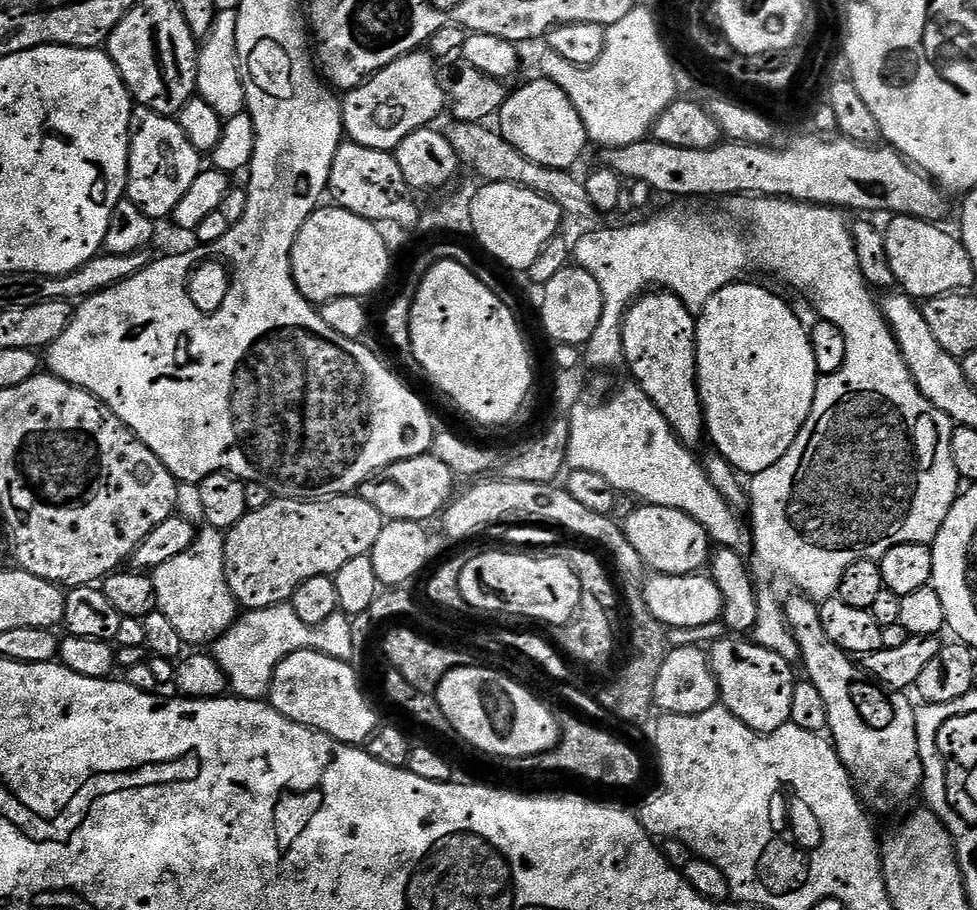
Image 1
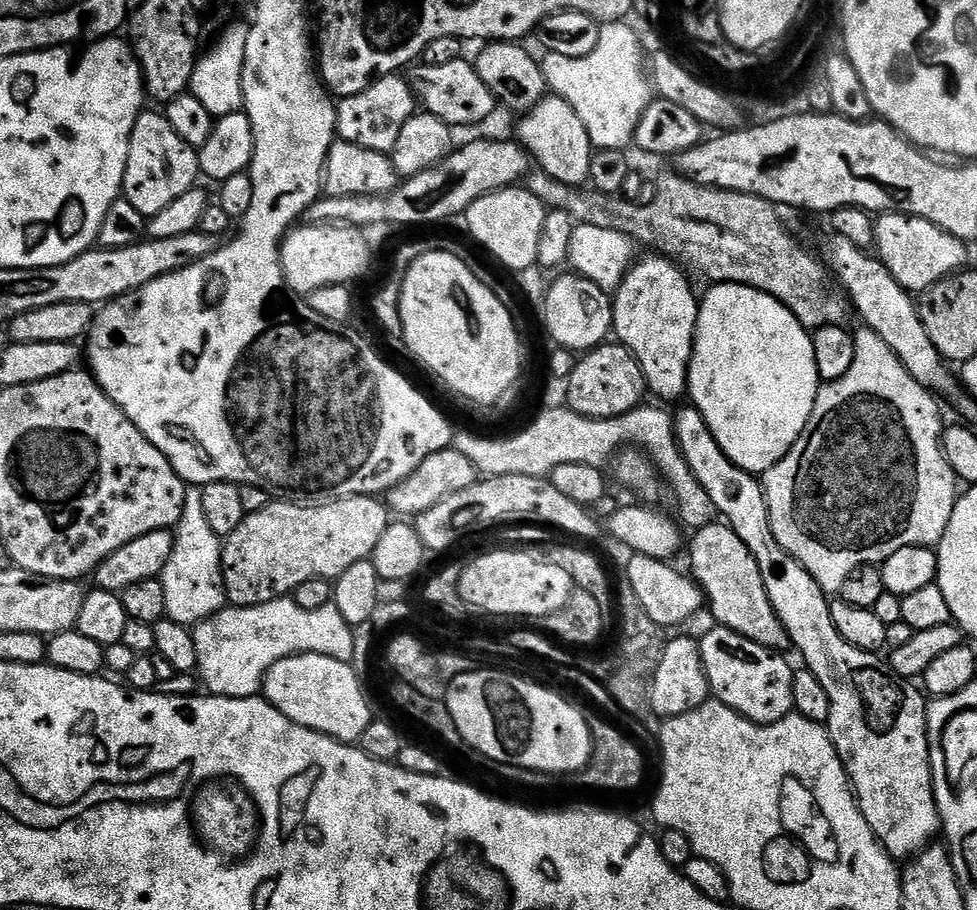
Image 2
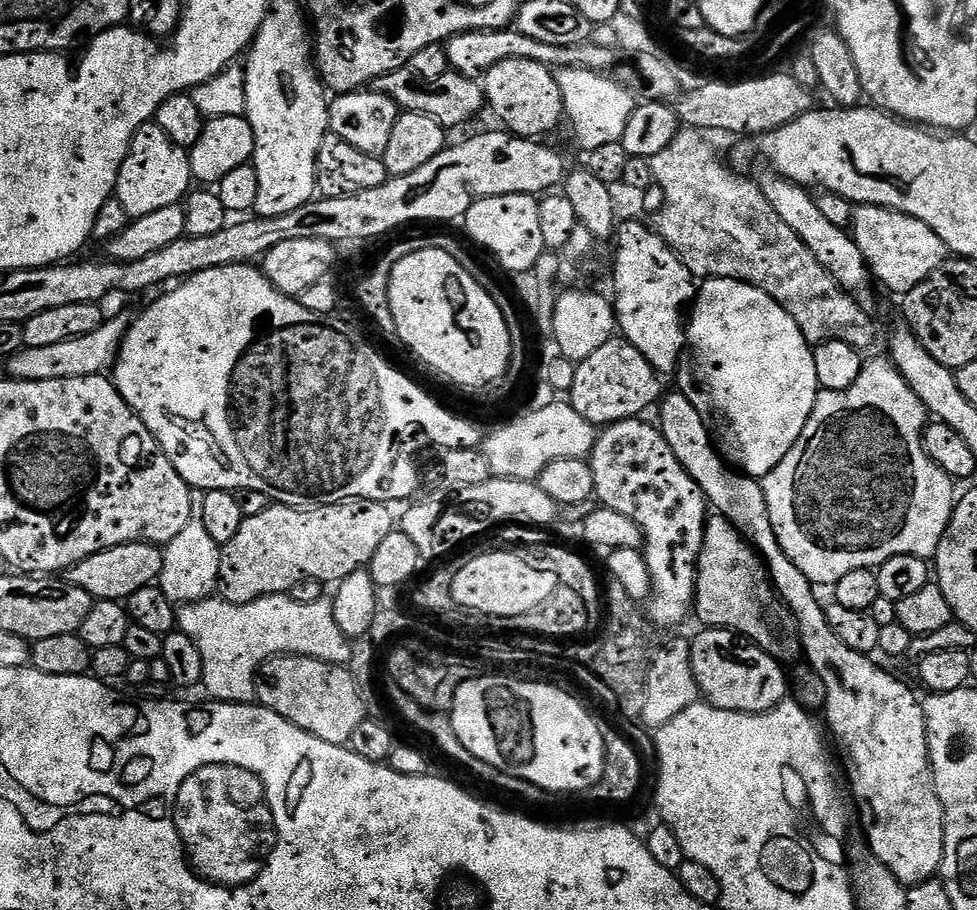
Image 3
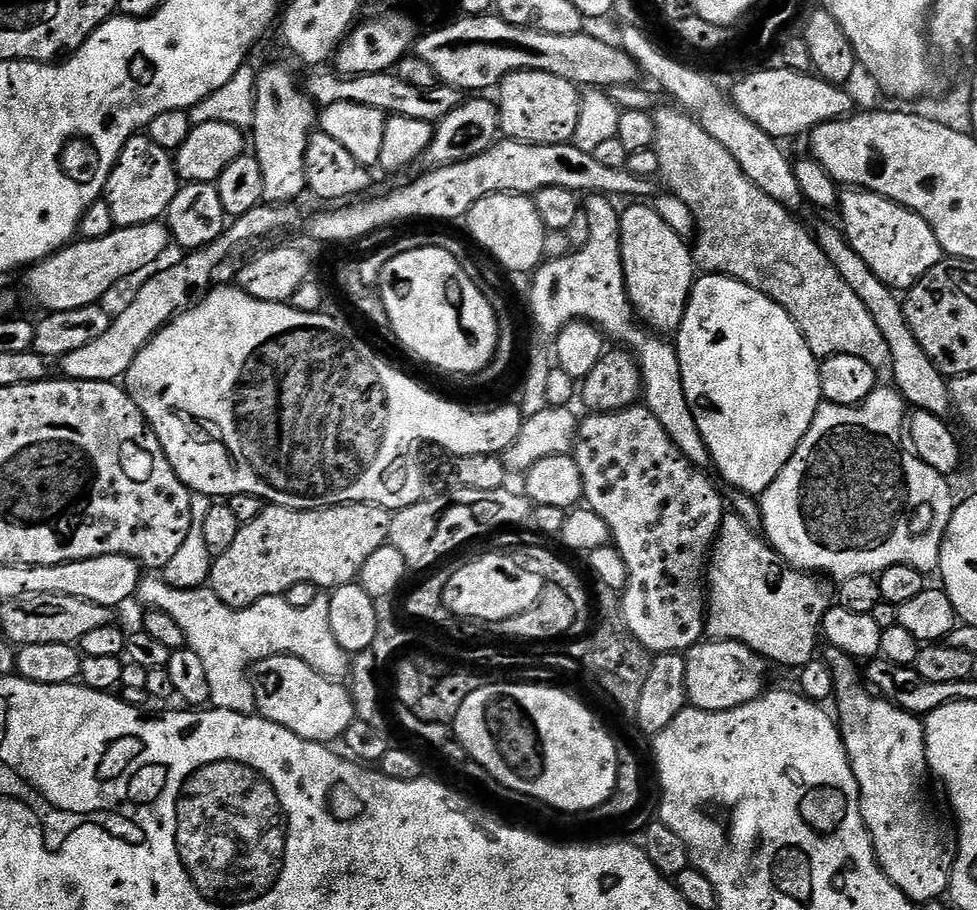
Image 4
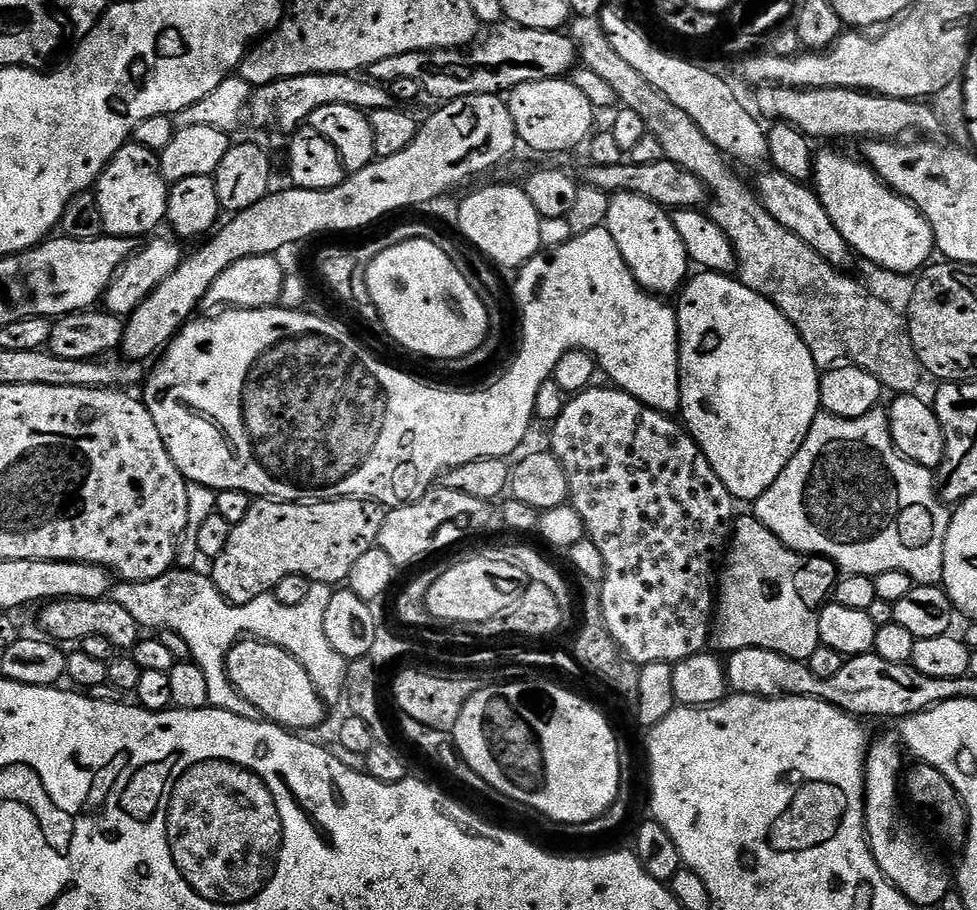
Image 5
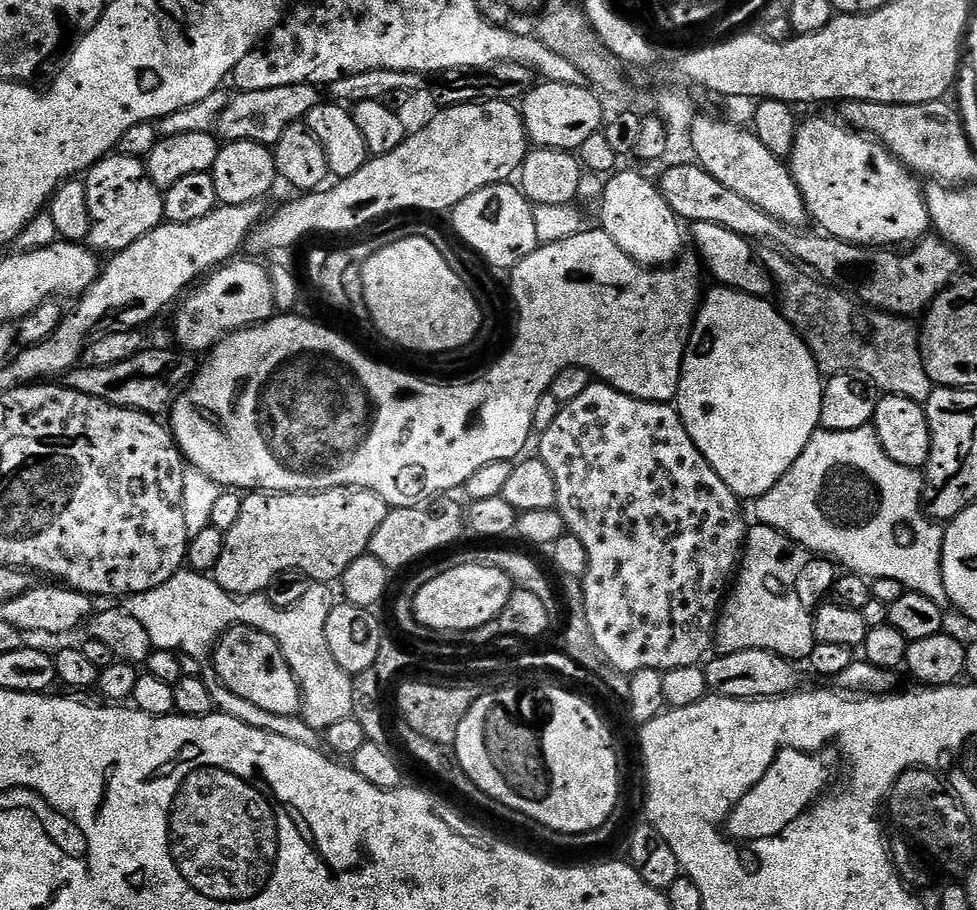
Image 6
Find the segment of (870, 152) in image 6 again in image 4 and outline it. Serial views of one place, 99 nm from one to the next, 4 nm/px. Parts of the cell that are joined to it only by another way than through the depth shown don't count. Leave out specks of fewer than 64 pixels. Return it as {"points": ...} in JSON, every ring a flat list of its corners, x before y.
{"points":[[863,190,841,191,839,212,839,223,850,246,888,288,914,287,942,259,942,249,932,227,912,209,903,208,885,196]]}

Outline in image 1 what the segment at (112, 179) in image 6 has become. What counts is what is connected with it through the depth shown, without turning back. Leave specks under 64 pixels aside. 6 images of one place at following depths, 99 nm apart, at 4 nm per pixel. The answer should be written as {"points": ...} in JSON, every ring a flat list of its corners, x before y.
{"points":[[137,107,132,114,132,135,128,145,128,191,127,199,133,200,142,211,160,222,162,218,171,217,178,202,186,198,190,186,194,186,194,178,202,171,202,154,190,142,190,138,182,130,179,119,170,116,160,116,149,108]]}

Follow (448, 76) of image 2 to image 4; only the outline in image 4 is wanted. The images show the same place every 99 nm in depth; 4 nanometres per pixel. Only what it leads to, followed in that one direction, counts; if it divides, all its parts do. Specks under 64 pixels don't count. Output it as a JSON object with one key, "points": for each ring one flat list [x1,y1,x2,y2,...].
{"points":[[316,70,312,77,309,78,308,84,306,80,306,91,308,93,308,99,312,101,313,105,317,109,322,110,326,106,334,106,334,102,354,102,358,106,374,106,374,110,382,110,385,114,391,114,393,116,405,116,406,118,418,118,419,120,427,120,429,122,439,122,442,118,446,118,446,114,450,114,455,108,462,103,462,93,458,88,451,88,449,84,437,83,433,88,427,88,426,90,418,90,418,86,410,86,410,82,402,82,396,77,395,71,389,70,387,72,367,72,361,76,341,76,335,71,329,70,329,72,320,72,324,70]]}

